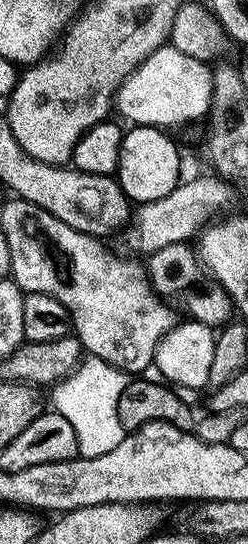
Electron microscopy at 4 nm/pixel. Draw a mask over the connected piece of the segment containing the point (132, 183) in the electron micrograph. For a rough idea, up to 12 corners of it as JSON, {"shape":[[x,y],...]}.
{"shape":[[166,129],[124,133],[119,187],[135,204],[181,182],[179,146]]}

